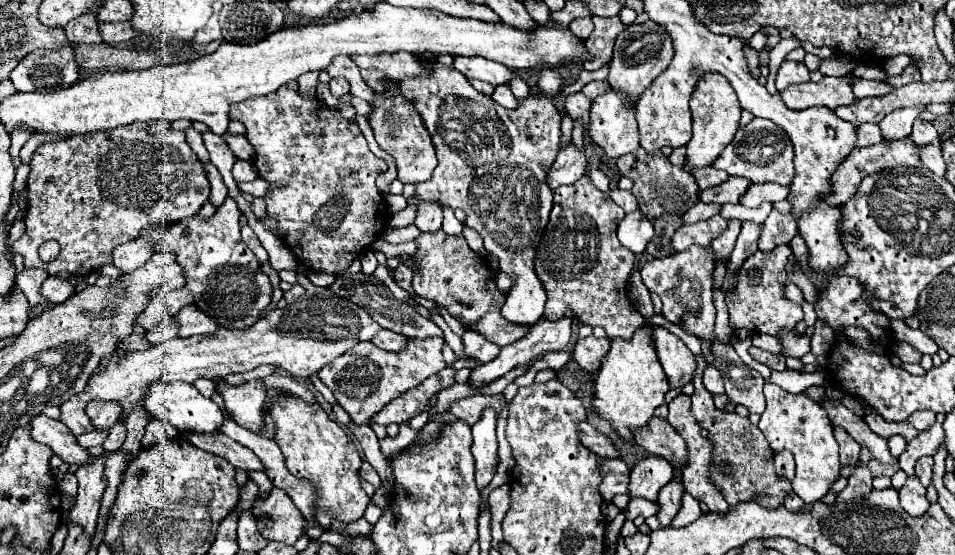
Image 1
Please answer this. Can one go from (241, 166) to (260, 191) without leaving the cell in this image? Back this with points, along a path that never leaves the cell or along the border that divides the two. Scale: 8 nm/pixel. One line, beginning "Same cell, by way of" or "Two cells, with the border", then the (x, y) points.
Two cells, with the border (237, 183), (252, 182), (259, 178)

